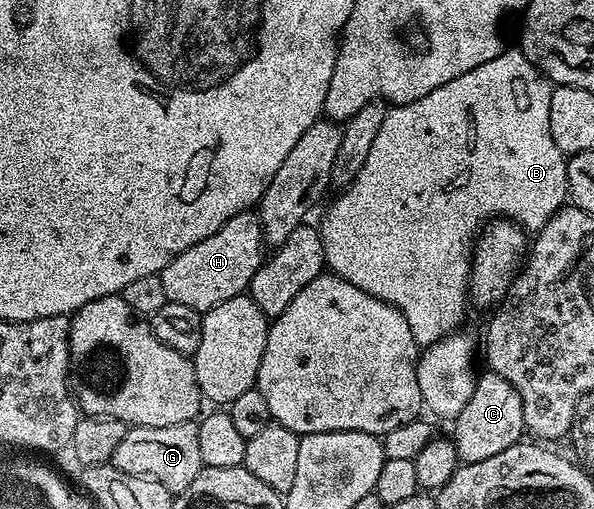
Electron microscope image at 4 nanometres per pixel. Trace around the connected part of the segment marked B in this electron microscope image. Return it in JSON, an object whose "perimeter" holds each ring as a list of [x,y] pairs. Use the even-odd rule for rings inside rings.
{"perimeter":[[[508,47],[493,62],[485,62],[485,66],[477,66],[469,70],[469,74],[461,74],[461,78],[453,78],[453,82],[445,82],[445,86],[437,86],[425,98],[417,98],[417,102],[394,105],[388,111],[381,130],[377,130],[377,138],[373,138],[373,146],[365,158],[365,166],[351,183],[342,189],[343,192],[327,208],[323,216],[321,231],[325,246],[326,267],[345,282],[353,282],[365,294],[373,294],[373,298],[381,298],[386,304],[392,304],[409,322],[409,330],[413,330],[413,338],[421,346],[436,344],[443,336],[450,336],[460,327],[463,315],[469,305],[469,285],[471,282],[471,257],[473,245],[488,222],[496,218],[514,220],[520,228],[534,234],[553,218],[559,208],[568,203],[567,195],[567,162],[568,157],[557,150],[557,142],[553,142],[553,130],[549,130],[549,102],[551,101],[552,83],[535,66],[518,47]]]}

